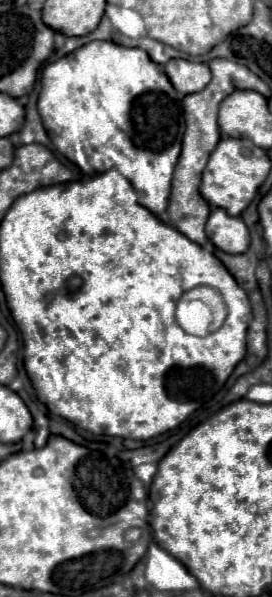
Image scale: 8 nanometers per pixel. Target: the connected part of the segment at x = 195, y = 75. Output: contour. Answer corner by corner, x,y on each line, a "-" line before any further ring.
171,59
165,63
165,73
173,87
183,93
197,93
205,89
205,85
211,81
211,69
207,63
195,63
187,59

